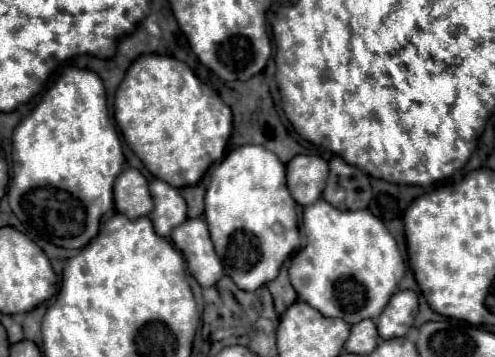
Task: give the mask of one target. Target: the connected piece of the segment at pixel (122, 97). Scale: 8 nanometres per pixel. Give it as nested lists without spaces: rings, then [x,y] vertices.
[[[160,54],[142,55],[130,65],[114,97],[114,119],[124,141],[138,155],[144,167],[154,177],[178,189],[196,185],[208,167],[224,157],[232,133],[232,111],[220,95],[203,83],[186,63]]]

